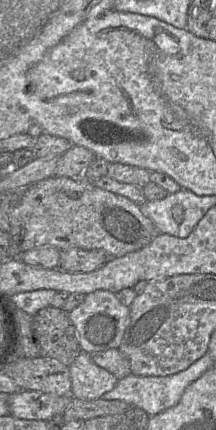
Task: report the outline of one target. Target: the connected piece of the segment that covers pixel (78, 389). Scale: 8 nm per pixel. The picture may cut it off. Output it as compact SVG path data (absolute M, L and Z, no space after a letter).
M81 351L68 366L70 372L70 394L81 400L99 399L104 393L111 391L118 379L107 370L97 366L91 354Z

